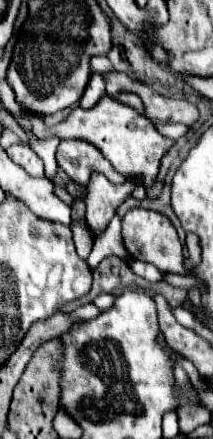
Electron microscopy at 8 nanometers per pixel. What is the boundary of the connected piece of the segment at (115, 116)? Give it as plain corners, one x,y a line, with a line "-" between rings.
102,97
98,101
98,105
94,105
92,109
82,109
76,107
62,123
54,125
54,127
46,127
42,121
42,115
30,115
30,111
24,111
24,117
30,121
32,125
32,133
38,139
46,139
46,137
60,137
60,139
84,139
92,145
96,145
102,155
114,165
116,171
120,171
126,177
142,177
144,179
144,187
154,183
154,177
158,173
160,167
160,159
162,155
172,147
172,139
162,137
154,123
146,117
142,117
136,109
116,103
114,99

